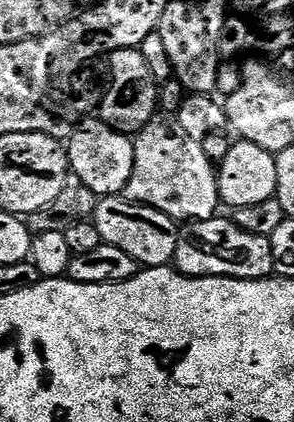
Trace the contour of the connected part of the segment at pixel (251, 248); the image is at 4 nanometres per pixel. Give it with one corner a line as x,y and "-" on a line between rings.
223,215
184,224
179,230
173,265
185,277
232,277
256,281
275,273
271,238
249,235

